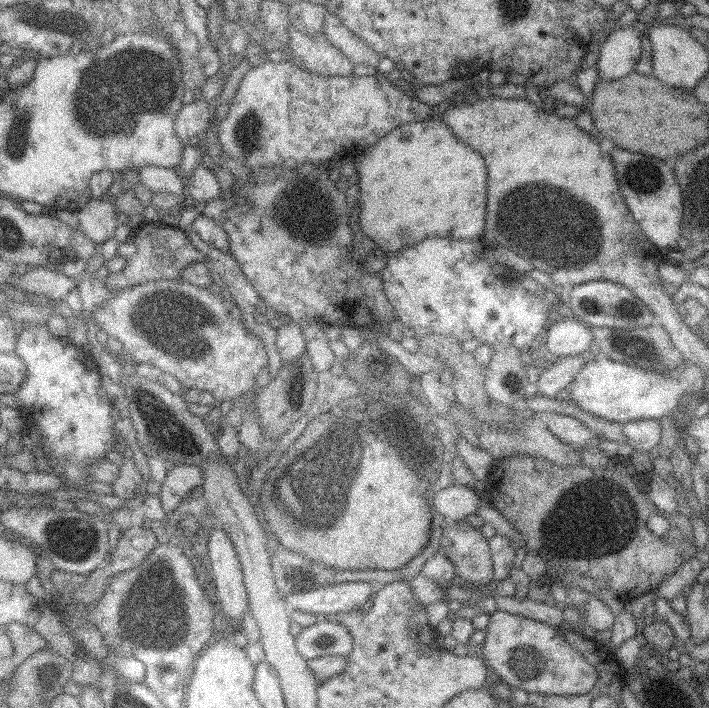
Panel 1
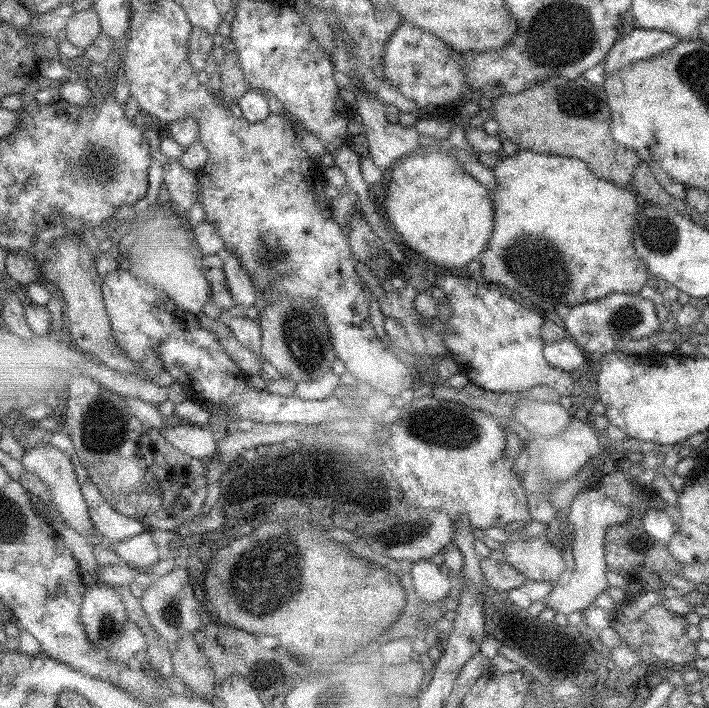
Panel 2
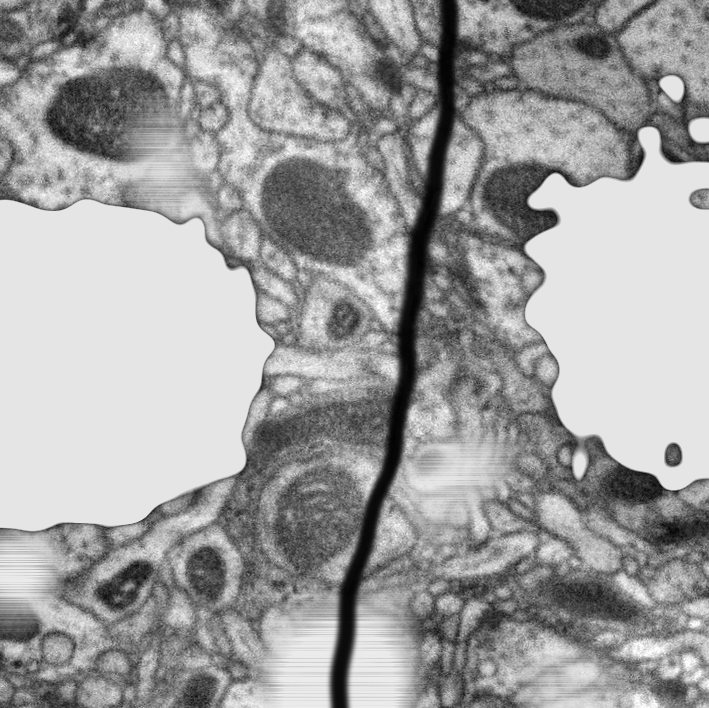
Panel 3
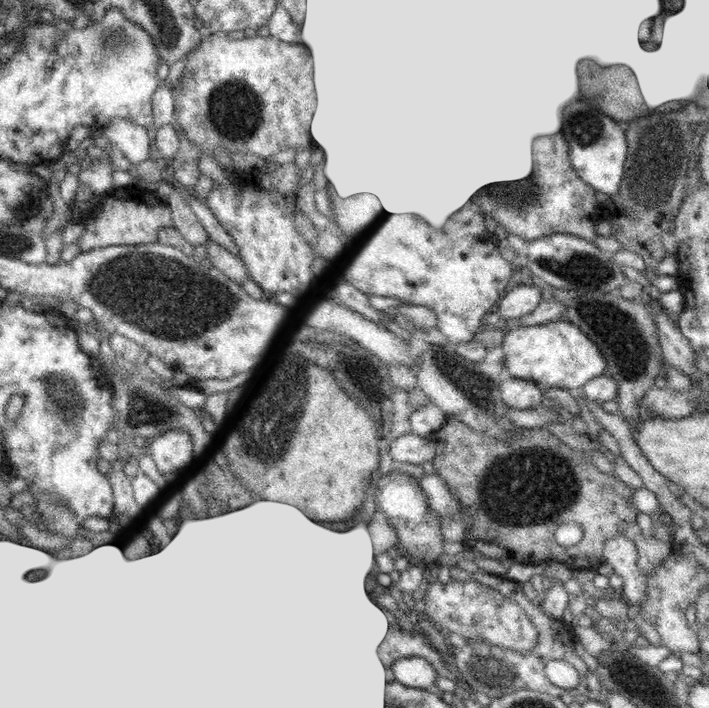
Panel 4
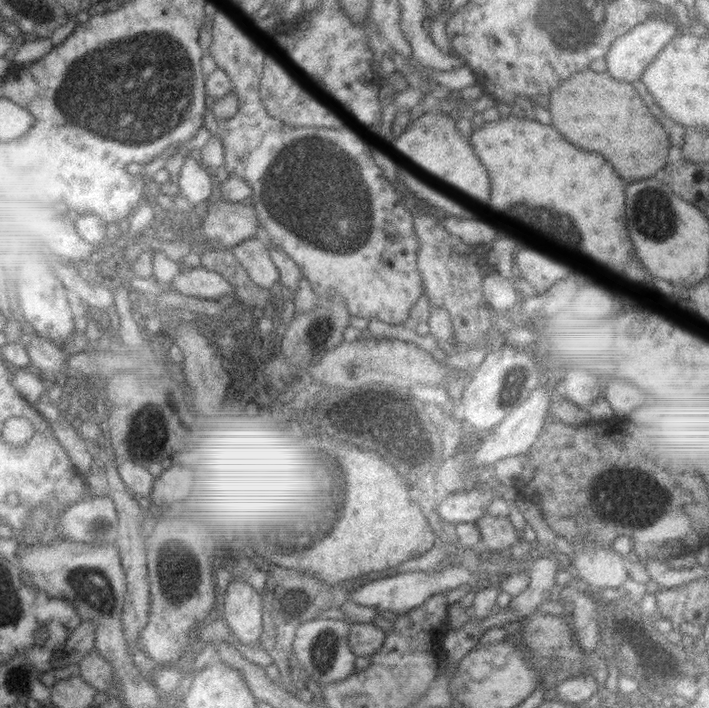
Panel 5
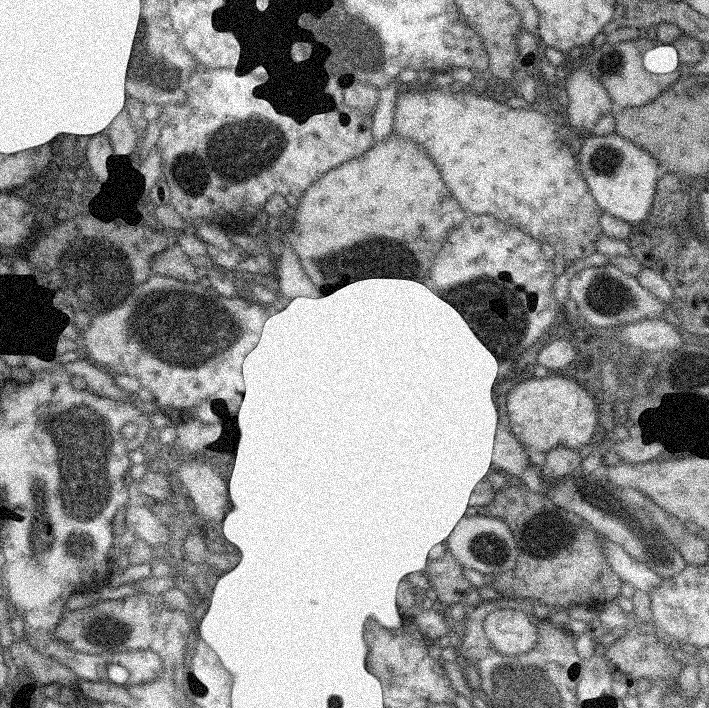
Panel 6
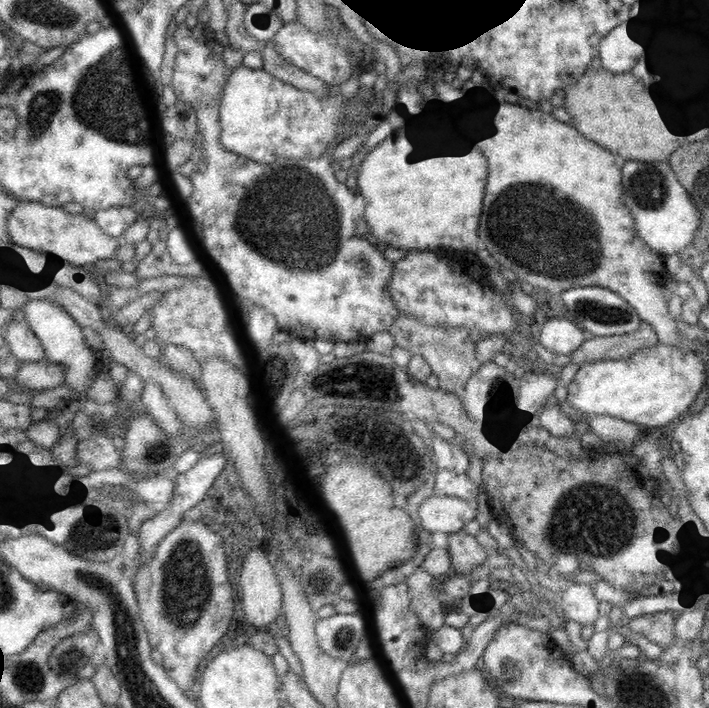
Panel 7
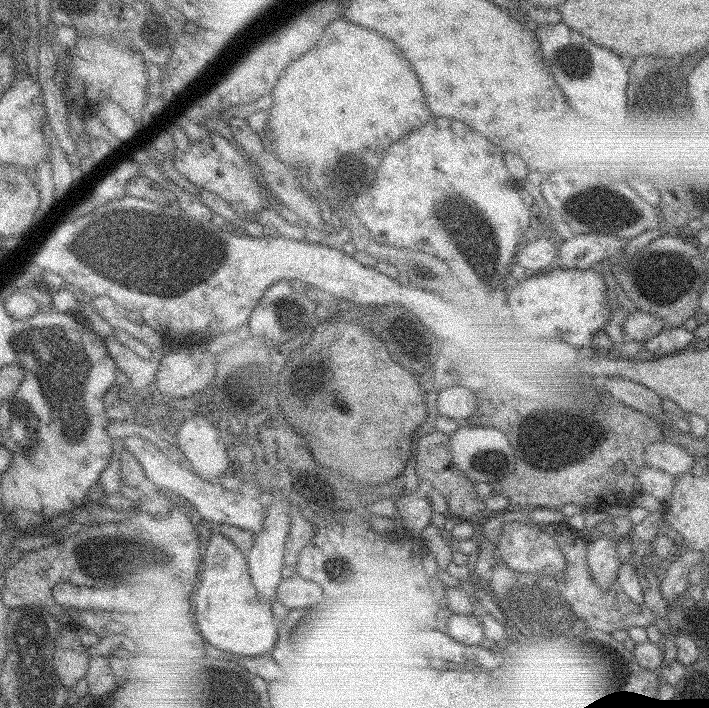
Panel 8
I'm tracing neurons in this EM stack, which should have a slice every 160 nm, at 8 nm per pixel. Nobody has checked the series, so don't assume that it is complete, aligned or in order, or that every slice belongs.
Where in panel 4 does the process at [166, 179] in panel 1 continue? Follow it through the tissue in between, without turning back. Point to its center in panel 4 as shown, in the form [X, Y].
[132, 140]

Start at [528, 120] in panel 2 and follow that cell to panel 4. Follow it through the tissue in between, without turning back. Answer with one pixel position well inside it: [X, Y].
[626, 80]

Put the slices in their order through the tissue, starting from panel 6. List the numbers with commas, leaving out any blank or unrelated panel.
6, 8, 4, 1, 7, 5, 3, 2

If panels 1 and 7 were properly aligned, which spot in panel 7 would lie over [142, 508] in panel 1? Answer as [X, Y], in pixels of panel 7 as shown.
[160, 500]

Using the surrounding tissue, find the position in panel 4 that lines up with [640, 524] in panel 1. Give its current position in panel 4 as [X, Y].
[594, 487]

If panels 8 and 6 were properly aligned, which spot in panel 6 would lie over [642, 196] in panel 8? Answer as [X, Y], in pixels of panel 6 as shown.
[664, 296]

